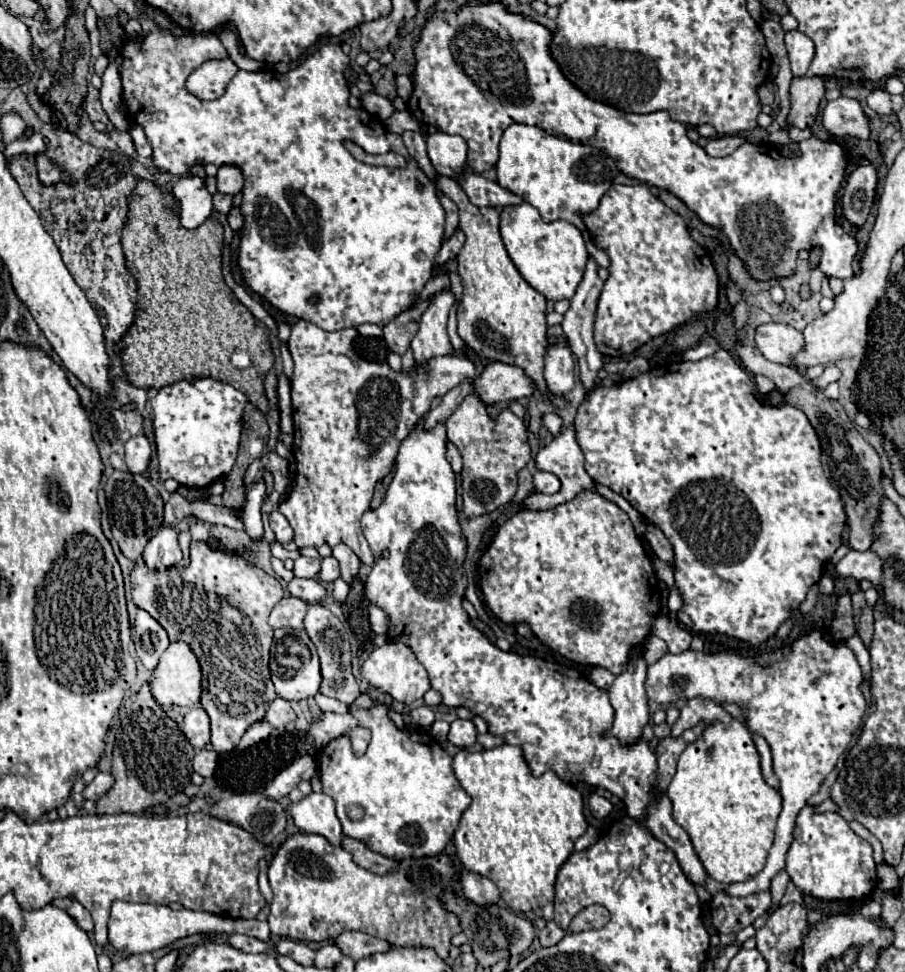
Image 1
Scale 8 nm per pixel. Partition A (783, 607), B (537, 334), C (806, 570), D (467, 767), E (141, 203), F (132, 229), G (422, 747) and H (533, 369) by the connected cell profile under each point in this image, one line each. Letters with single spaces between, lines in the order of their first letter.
A C
B H
D
E F
G

